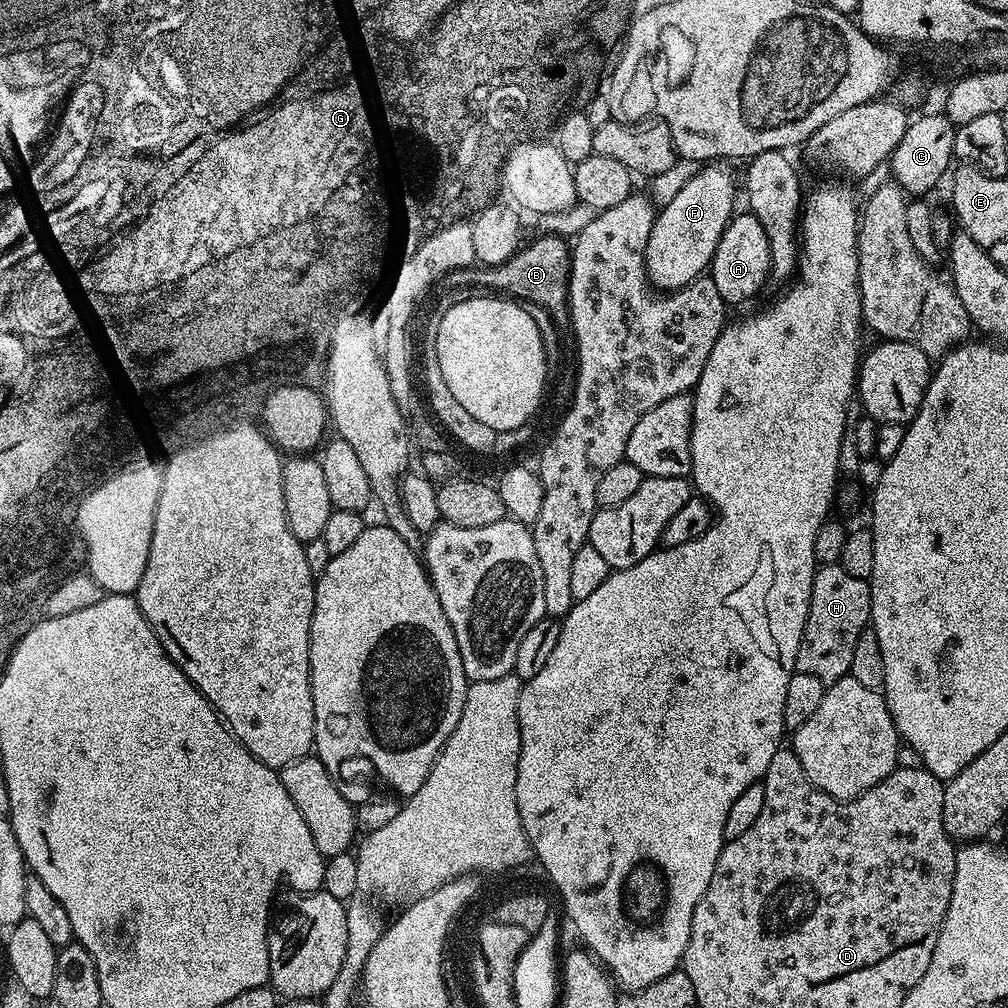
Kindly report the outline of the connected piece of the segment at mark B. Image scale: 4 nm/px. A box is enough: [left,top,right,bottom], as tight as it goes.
[440,235,572,334]

